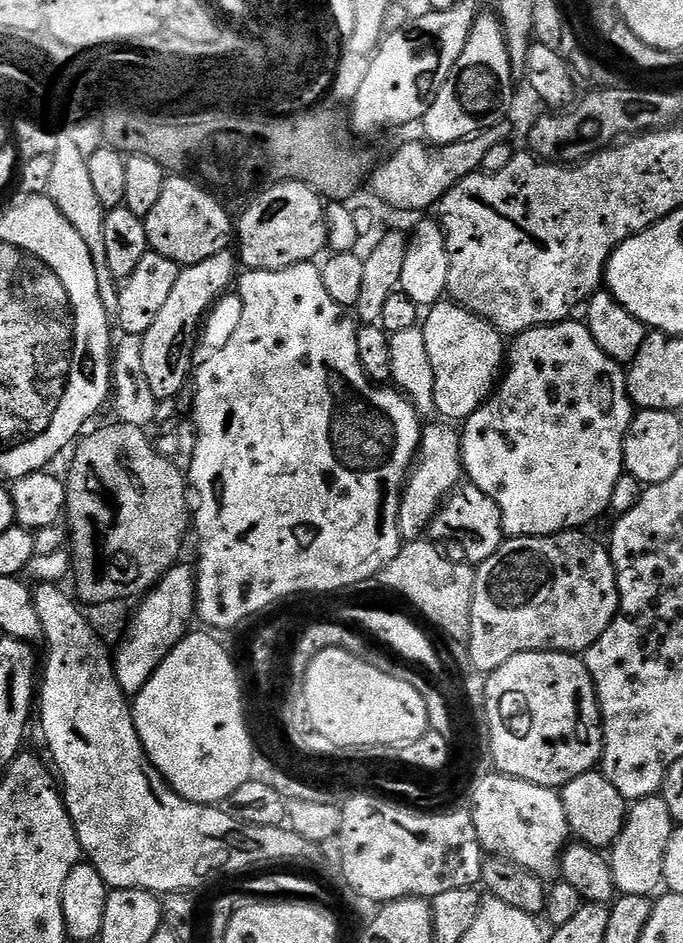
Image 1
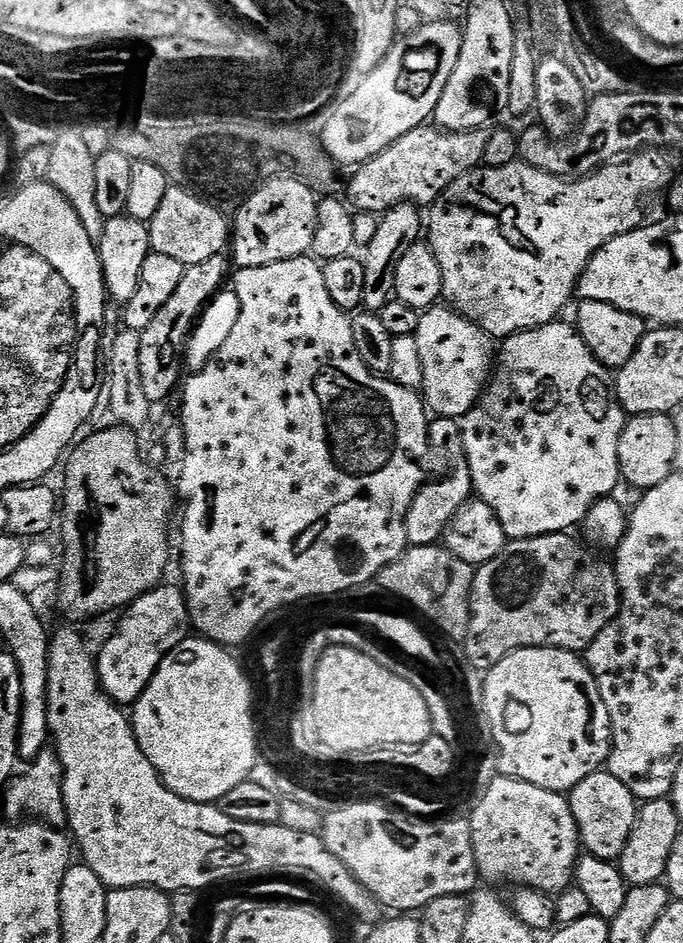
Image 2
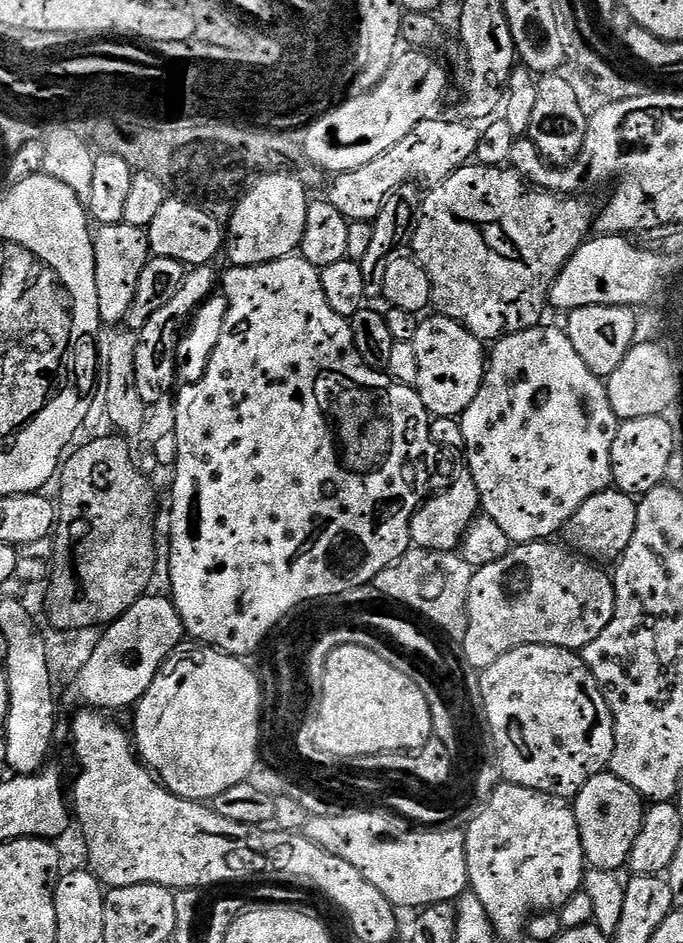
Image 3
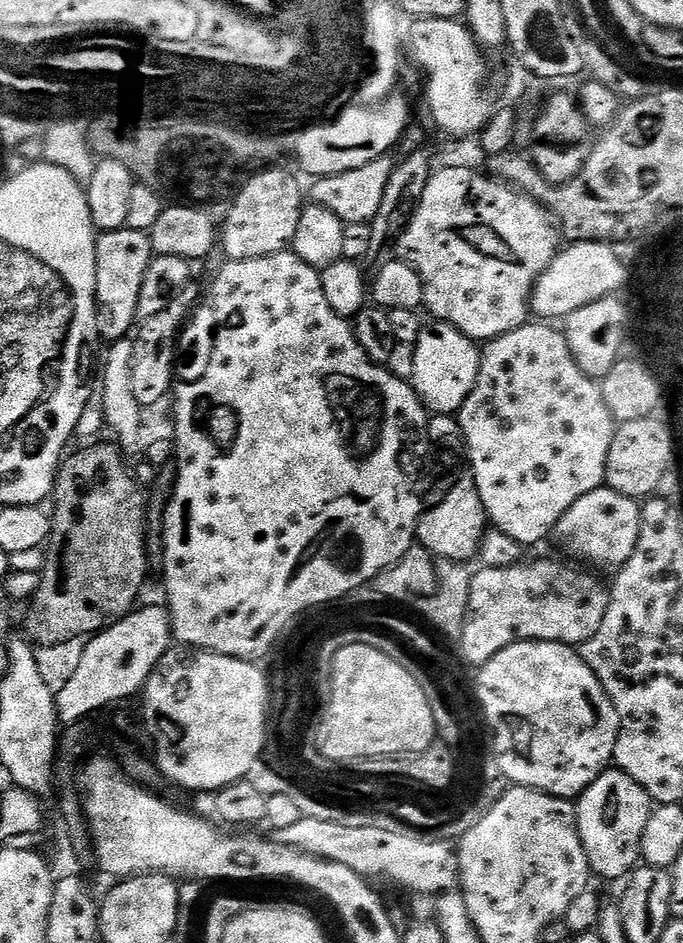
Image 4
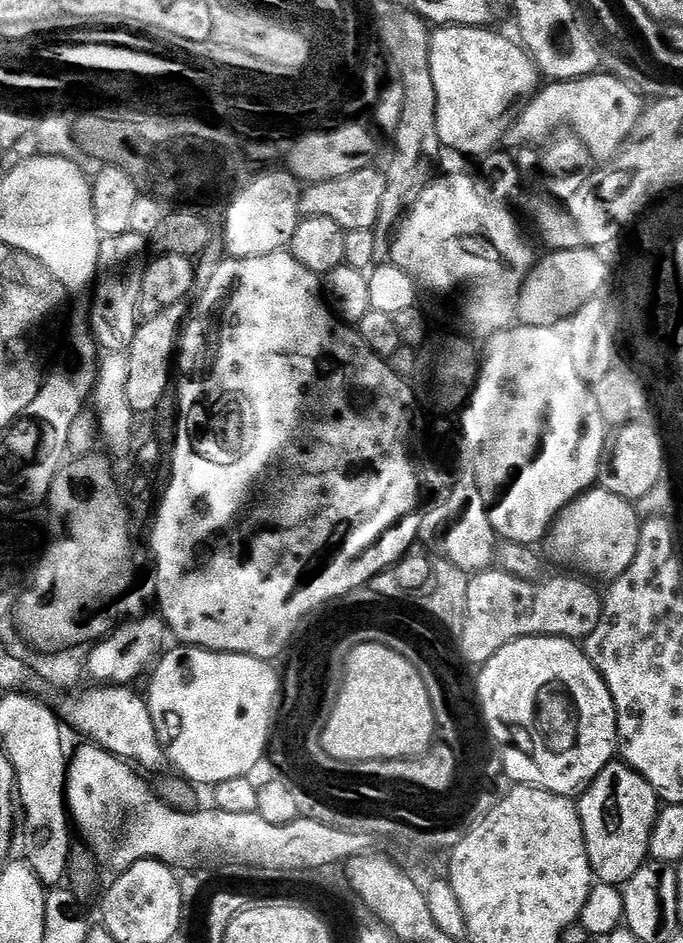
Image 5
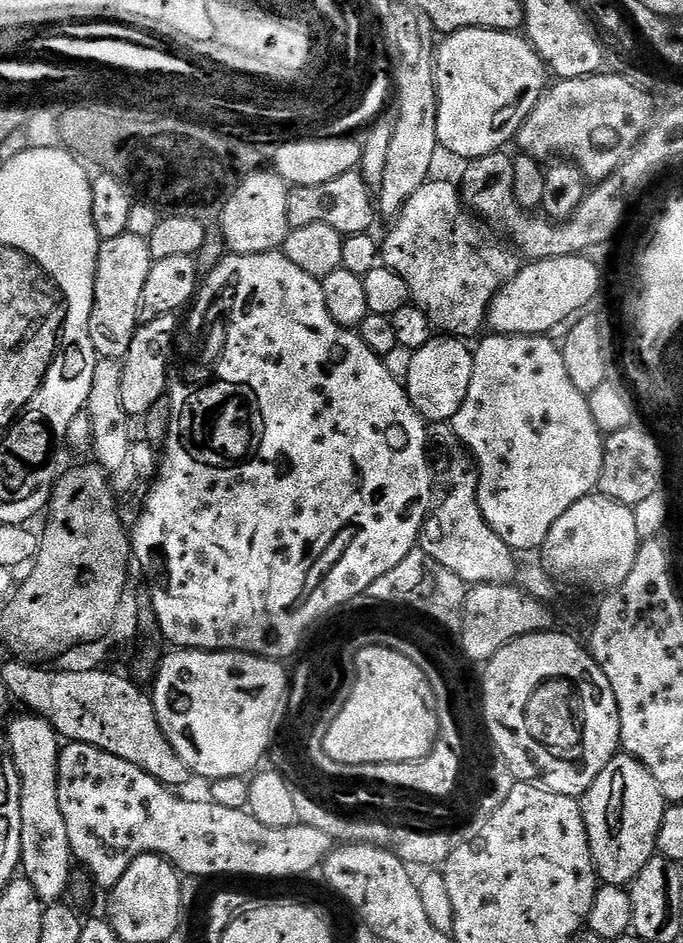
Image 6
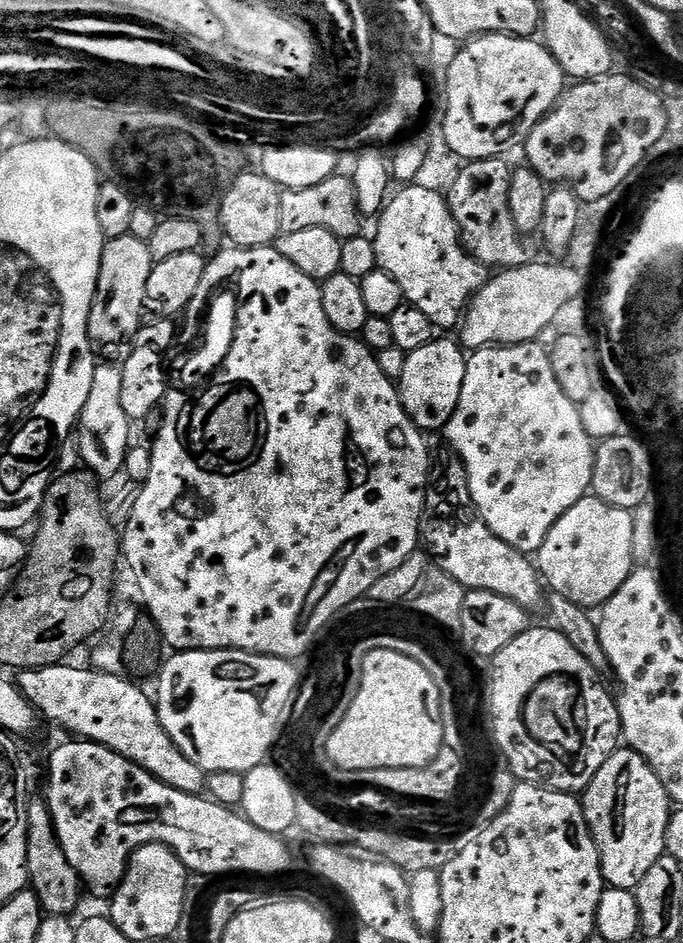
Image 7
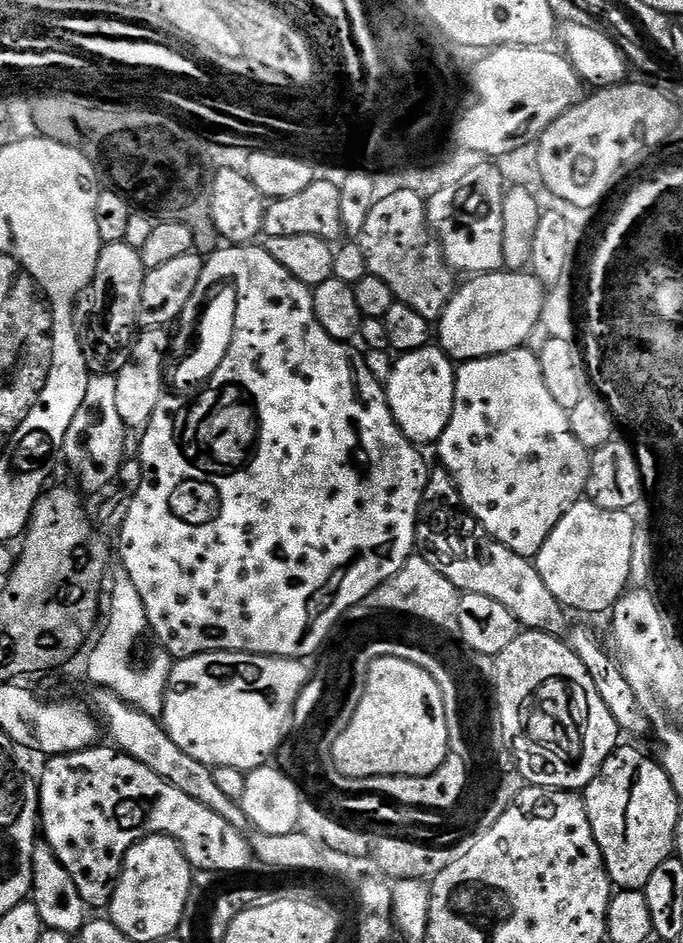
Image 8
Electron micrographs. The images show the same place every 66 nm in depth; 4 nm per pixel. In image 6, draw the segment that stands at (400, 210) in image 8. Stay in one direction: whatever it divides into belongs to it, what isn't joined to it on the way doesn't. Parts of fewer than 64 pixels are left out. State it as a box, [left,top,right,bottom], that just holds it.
[381,180,522,338]

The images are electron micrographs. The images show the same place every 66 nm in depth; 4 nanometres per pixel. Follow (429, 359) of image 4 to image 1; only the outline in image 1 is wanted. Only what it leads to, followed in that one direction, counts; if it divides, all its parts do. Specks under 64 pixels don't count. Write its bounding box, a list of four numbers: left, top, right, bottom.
[422,298,506,422]

